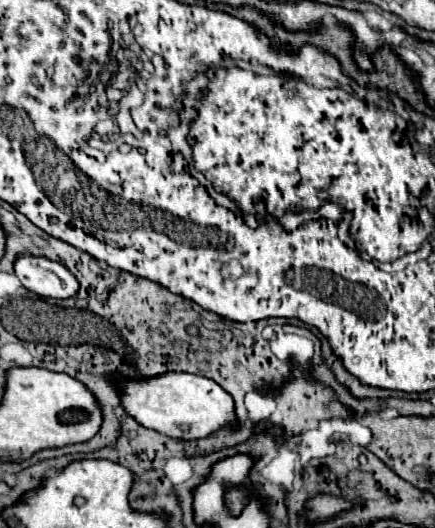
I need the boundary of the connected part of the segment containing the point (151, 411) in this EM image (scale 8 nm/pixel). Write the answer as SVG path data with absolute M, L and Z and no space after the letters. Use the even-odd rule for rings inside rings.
M169 372L151 380L121 380L117 378L119 388L123 388L123 408L145 428L153 428L165 436L177 440L199 440L207 438L213 432L233 426L235 402L229 392L225 392L215 380L187 374L187 372Z

